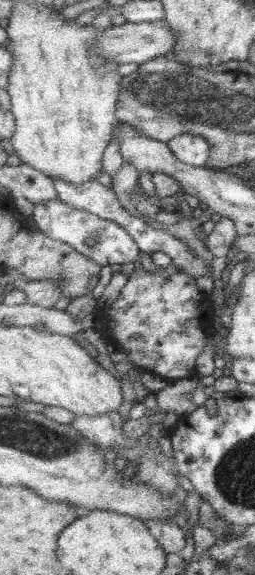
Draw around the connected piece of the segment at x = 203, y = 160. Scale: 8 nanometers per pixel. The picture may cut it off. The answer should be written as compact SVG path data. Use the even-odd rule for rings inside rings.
M182 134L169 141L174 154L184 163L195 167L209 166L212 144L209 139L198 134Z

